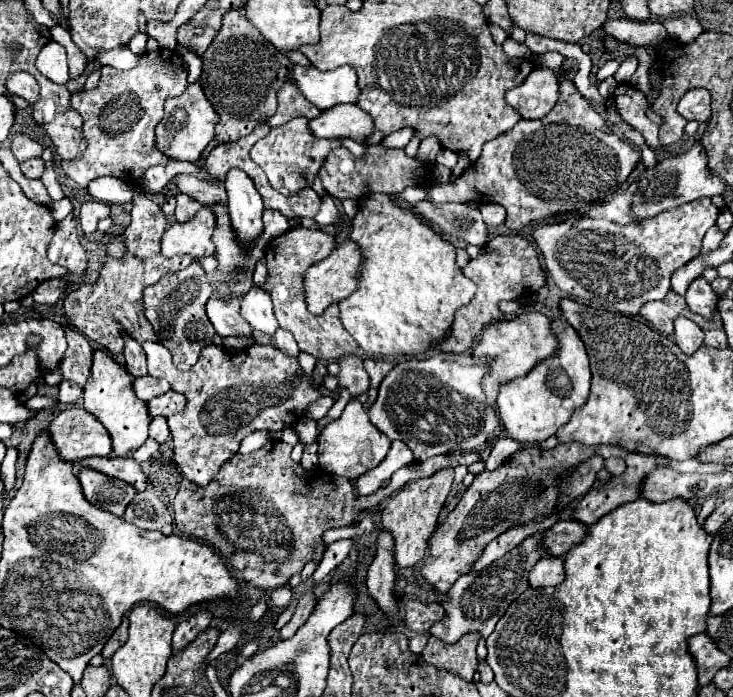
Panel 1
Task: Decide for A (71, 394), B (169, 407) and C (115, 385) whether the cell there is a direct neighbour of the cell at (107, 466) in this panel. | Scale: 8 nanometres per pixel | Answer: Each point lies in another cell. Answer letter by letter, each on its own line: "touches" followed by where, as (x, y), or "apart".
A: apart
B: apart
C: touches (121, 456)

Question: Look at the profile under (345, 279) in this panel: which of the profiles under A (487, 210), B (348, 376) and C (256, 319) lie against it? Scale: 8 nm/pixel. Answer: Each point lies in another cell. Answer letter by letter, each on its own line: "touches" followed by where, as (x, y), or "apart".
A: apart
B: apart
C: apart

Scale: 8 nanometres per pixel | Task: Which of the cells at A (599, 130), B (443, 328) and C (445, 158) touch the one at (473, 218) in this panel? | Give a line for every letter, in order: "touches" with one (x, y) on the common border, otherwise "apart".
A: touches (443, 203)
B: touches (419, 216)
C: apart

